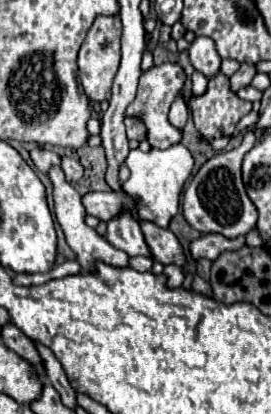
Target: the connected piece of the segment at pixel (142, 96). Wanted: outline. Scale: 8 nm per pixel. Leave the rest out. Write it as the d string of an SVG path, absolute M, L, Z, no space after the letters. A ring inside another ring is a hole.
M177 63L155 65L155 67L151 67L151 69L141 73L137 97L125 109L127 117L139 117L147 125L147 139L149 139L151 147L155 147L155 149L167 149L167 147L171 147L171 145L181 141L181 131L175 129L173 125L169 125L167 113L169 113L169 107L171 107L175 95L183 89L183 83L185 83L185 73L183 73L183 69Z

